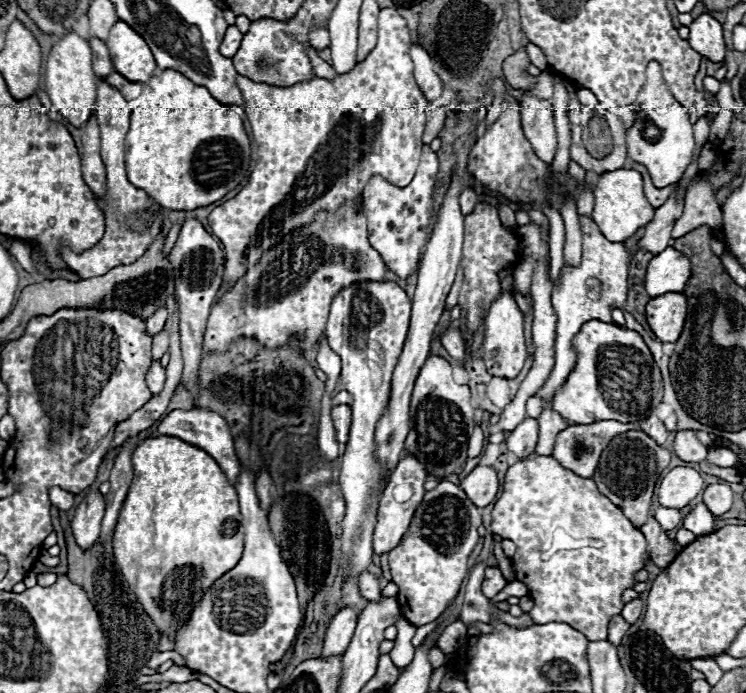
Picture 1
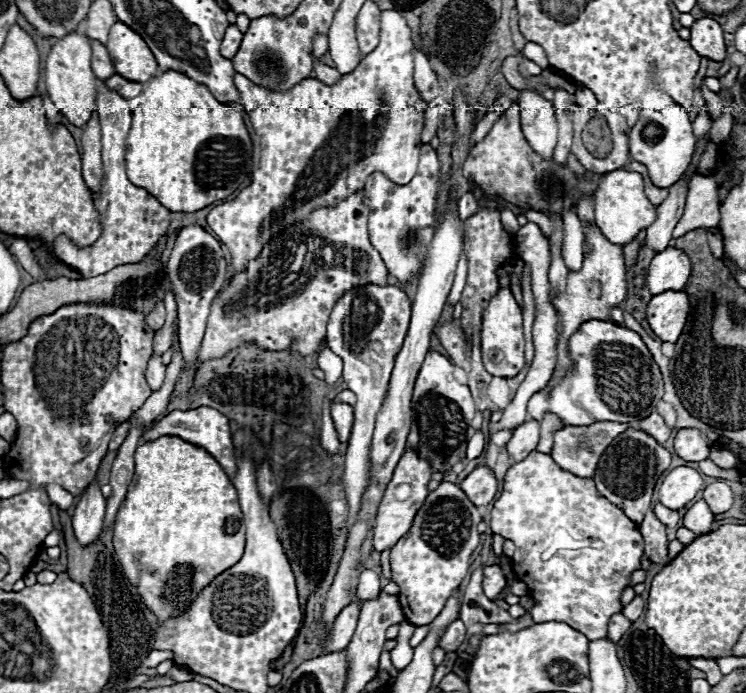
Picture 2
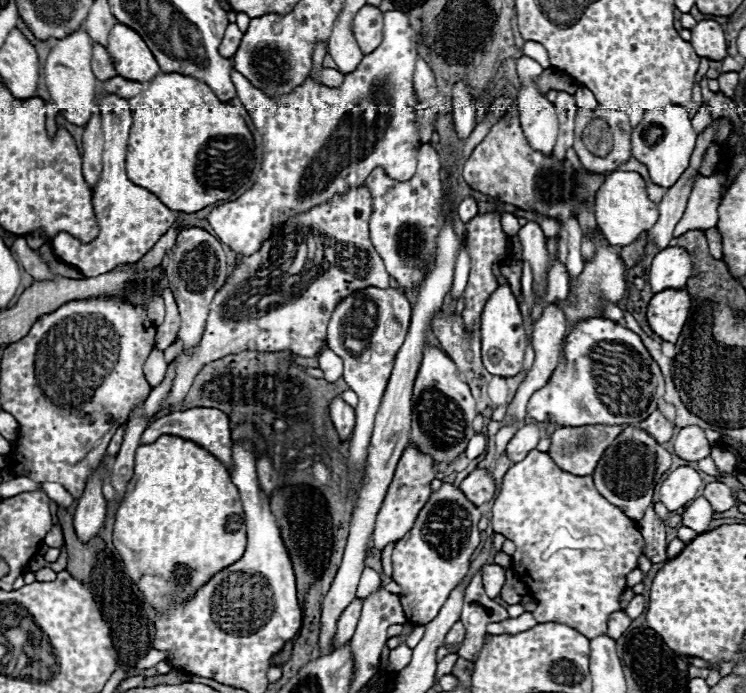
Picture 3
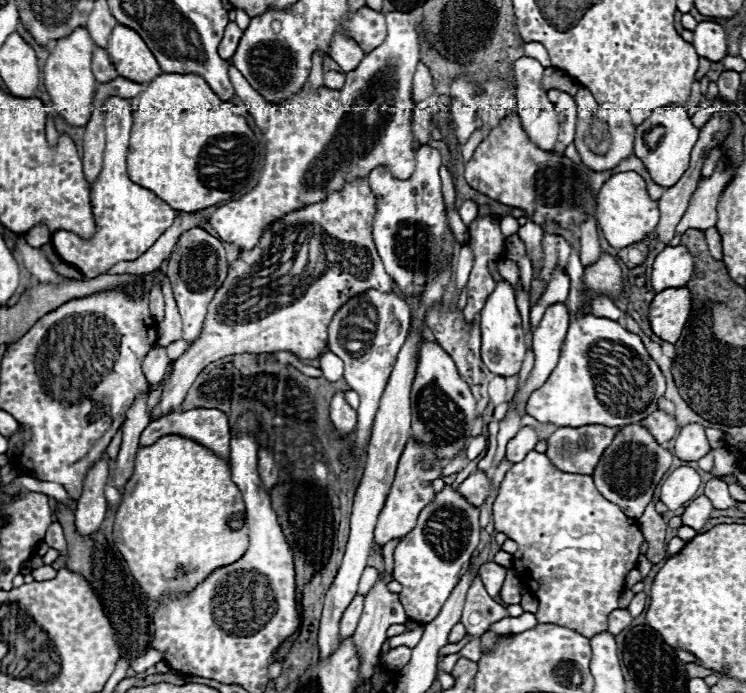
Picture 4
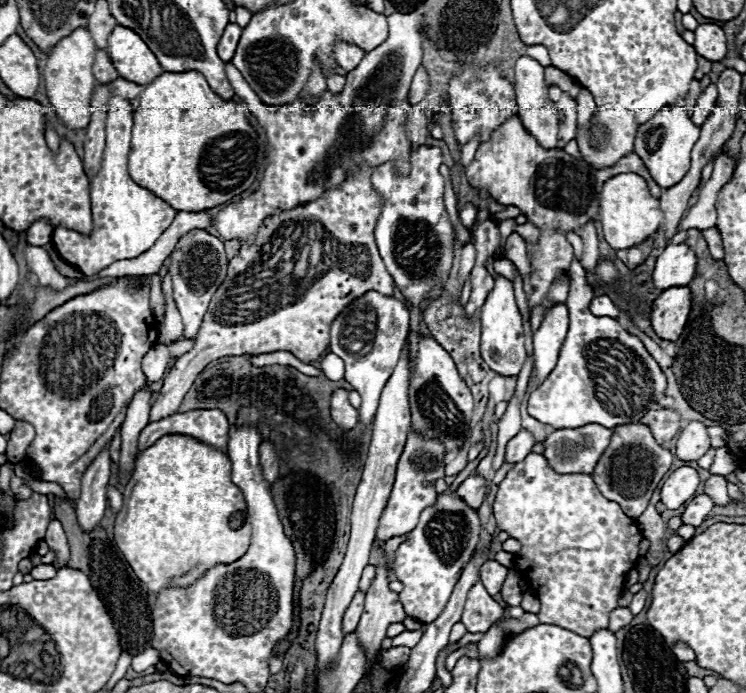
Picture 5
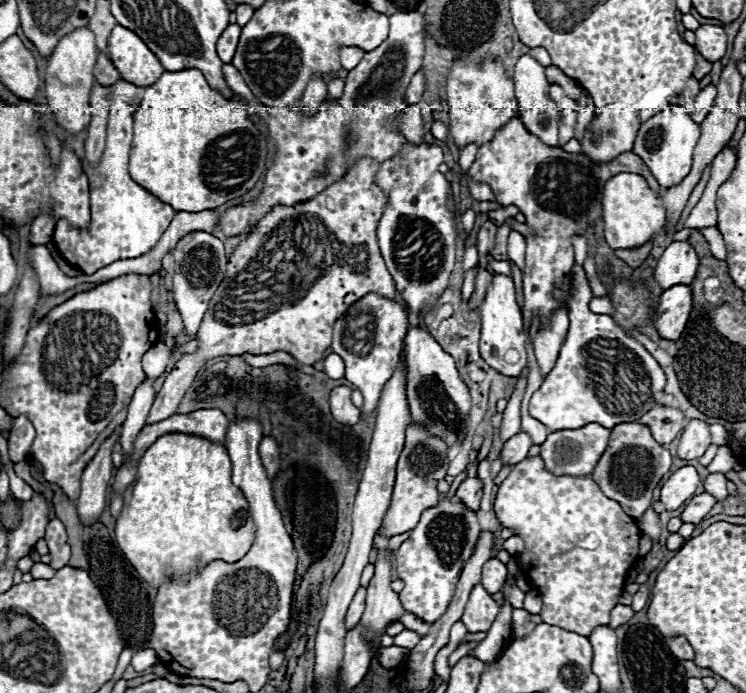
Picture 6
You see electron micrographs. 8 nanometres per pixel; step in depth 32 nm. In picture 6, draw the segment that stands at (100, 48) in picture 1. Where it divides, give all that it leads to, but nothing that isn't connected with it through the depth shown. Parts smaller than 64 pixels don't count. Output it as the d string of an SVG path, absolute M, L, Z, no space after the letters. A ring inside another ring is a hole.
M98 54L94 76L96 76L96 82L102 84L102 86L112 86L118 80L122 80L120 74L118 74L118 70L114 68L114 64L110 62L110 58L106 54Z

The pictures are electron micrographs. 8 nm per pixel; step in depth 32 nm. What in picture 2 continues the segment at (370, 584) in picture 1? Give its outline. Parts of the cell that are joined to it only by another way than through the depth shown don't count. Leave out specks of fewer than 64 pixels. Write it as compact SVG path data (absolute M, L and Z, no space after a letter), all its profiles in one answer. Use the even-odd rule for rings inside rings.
M364 568L362 574L360 574L360 584L358 584L358 596L362 600L368 600L368 598L374 598L376 594L380 592L380 578L376 572Z

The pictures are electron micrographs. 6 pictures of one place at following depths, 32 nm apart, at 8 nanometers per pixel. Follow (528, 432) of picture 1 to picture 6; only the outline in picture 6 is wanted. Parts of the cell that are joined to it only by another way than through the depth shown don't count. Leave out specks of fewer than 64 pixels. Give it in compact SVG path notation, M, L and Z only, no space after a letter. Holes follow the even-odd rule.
M518 432L518 434L512 436L508 442L504 442L504 448L502 448L502 464L504 464L504 466L518 464L520 460L526 458L530 446L532 446L530 436L528 436L526 432Z

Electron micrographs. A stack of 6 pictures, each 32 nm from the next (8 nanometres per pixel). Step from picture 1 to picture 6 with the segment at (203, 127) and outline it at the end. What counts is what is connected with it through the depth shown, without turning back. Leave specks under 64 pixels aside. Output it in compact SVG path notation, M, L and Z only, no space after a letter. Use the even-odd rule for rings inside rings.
M200 70L164 72L156 84L146 88L140 106L134 110L130 176L176 212L212 210L254 188L268 168L268 144L268 136L248 118L246 104L212 90Z

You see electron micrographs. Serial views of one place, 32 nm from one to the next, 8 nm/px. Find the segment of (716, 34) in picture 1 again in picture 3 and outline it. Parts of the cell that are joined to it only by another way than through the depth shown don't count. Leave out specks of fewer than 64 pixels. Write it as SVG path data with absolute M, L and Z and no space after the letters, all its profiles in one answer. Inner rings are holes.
M702 20L692 28L692 46L698 56L708 60L724 60L726 54L726 38L724 30L714 20Z

